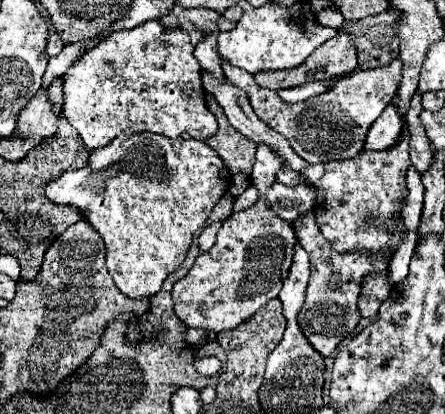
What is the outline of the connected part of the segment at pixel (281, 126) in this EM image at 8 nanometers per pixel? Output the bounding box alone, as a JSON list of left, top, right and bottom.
[222,59,402,163]

